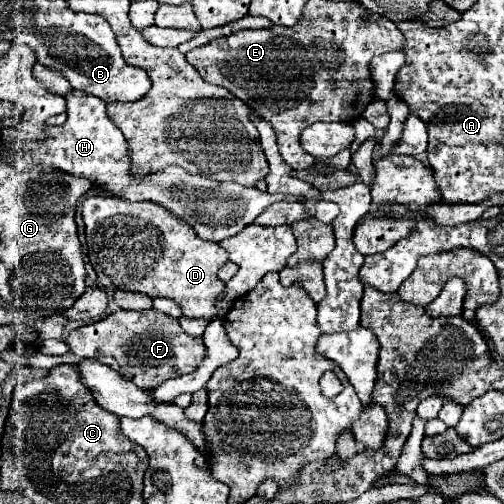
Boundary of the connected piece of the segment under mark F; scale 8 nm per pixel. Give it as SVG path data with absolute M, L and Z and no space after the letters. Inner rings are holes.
M153 309L111 313L97 323L73 329L67 337L67 343L71 345L71 355L65 357L67 363L73 363L75 359L79 361L83 357L93 357L145 391L155 389L171 377L193 373L207 353L201 337L187 335L179 327L177 319Z

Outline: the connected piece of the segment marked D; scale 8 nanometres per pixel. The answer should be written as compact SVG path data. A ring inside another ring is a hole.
M87 197L83 201L83 223L87 233L89 261L97 273L97 281L105 289L123 289L137 291L149 297L167 297L173 299L185 317L219 317L219 301L225 289L225 283L219 281L217 271L229 261L227 251L219 243L203 241L191 225L185 225L183 219L171 215L163 205L155 201L119 201L117 197Z

